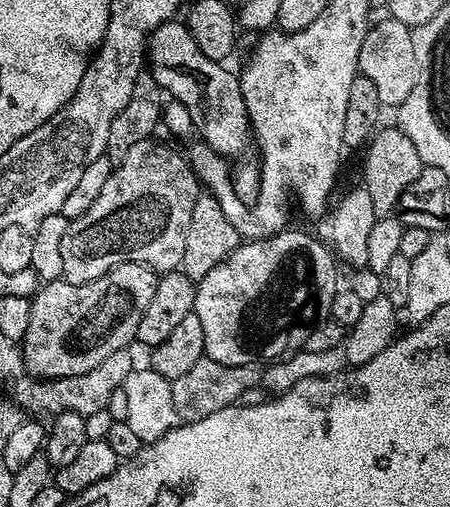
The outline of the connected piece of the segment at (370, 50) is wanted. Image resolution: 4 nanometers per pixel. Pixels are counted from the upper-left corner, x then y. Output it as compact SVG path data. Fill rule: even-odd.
M383 16L375 21L364 36L364 44L360 48L358 68L361 77L372 80L376 84L376 96L382 101L383 107L397 108L412 93L412 88L423 81L423 63L418 57L418 49L412 45L413 29L400 20Z

